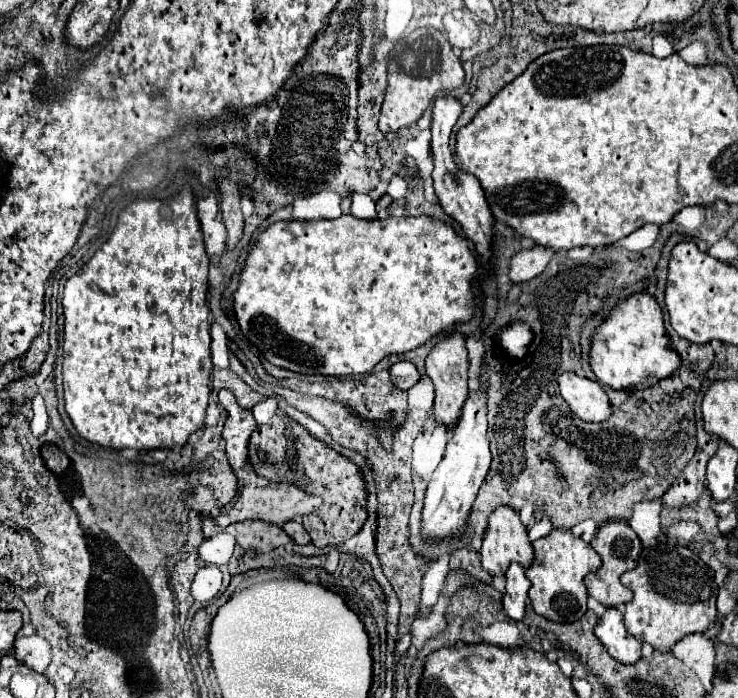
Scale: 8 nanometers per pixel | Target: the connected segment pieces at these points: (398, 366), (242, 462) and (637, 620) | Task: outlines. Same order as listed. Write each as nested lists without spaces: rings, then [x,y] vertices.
[[[400,361],[400,363],[394,363],[394,365],[390,367],[390,379],[392,379],[392,383],[394,383],[396,387],[408,391],[410,387],[414,387],[414,385],[418,383],[420,373],[418,373],[418,369],[416,369],[414,363],[410,363],[410,361]]]
[[[220,389],[218,391],[218,401],[226,409],[226,425],[222,431],[222,437],[226,441],[226,455],[232,467],[236,467],[236,475],[240,467],[250,467],[246,463],[248,453],[248,439],[252,431],[256,429],[256,419],[250,409],[244,409],[238,405],[238,399],[232,391]]]
[[[666,541],[644,547],[636,569],[624,573],[622,583],[634,593],[634,599],[626,603],[624,615],[628,633],[650,643],[658,651],[670,651],[684,635],[706,631],[716,621],[718,585],[714,581],[714,571],[688,547]]]

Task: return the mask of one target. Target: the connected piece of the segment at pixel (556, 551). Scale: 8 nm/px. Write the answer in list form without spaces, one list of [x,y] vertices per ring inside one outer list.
[[[554,529],[550,535],[534,541],[532,547],[534,561],[530,569],[526,569],[526,575],[532,581],[528,597],[534,611],[556,623],[572,623],[580,619],[586,613],[588,599],[584,577],[600,567],[600,555],[590,543],[582,541],[580,537],[574,537],[572,531],[566,529]]]

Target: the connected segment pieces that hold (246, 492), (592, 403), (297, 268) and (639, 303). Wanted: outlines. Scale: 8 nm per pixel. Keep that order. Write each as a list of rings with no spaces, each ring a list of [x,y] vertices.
[[[248,475],[246,479],[242,477],[242,489],[238,491],[238,495],[222,507],[220,515],[214,519],[220,527],[228,527],[232,523],[238,521],[248,521],[248,519],[260,519],[266,523],[274,523],[274,525],[284,525],[290,519],[296,517],[304,517],[312,511],[316,511],[322,503],[322,499],[318,499],[316,495],[306,493],[304,489],[300,489],[298,485],[292,483],[272,483],[272,481],[264,481],[262,477],[258,477],[258,483],[254,485],[254,477],[258,475]]]
[[[562,373],[558,379],[560,395],[570,405],[570,409],[586,423],[602,423],[610,419],[612,405],[606,391],[586,377],[576,373]]]
[[[342,215],[342,217],[338,217],[338,219],[332,219],[332,221],[276,221],[274,225],[270,225],[262,235],[260,235],[260,239],[258,239],[258,243],[254,245],[254,249],[250,251],[250,255],[248,255],[248,259],[246,259],[246,267],[244,267],[244,271],[242,271],[242,275],[240,275],[240,285],[238,285],[238,291],[234,293],[234,313],[236,313],[236,319],[238,319],[238,323],[240,323],[240,329],[242,329],[242,333],[250,339],[250,343],[254,343],[256,347],[258,347],[258,351],[270,361],[270,363],[274,363],[274,365],[278,365],[278,367],[286,367],[286,369],[292,369],[292,371],[298,371],[298,373],[320,373],[320,375],[336,375],[336,377],[352,377],[352,375],[364,375],[364,373],[370,373],[372,369],[374,369],[374,365],[382,359],[382,357],[386,357],[386,355],[392,355],[392,353],[406,353],[406,351],[412,351],[412,349],[416,349],[416,347],[420,347],[420,345],[424,345],[426,341],[430,341],[430,339],[434,339],[438,333],[442,333],[444,329],[448,331],[448,329],[452,329],[452,327],[456,327],[456,325],[462,325],[462,323],[468,323],[472,317],[474,317],[474,291],[472,291],[472,287],[476,285],[476,279],[478,279],[478,259],[476,259],[476,255],[468,249],[468,239],[464,239],[464,237],[460,237],[456,231],[454,231],[454,227],[450,225],[450,223],[444,223],[444,221],[440,221],[440,219],[434,219],[434,217],[428,217],[428,215],[420,215],[420,217],[412,217],[412,215],[408,215],[408,217],[388,217],[388,219],[372,219],[372,221],[364,221],[364,219],[358,219],[358,217],[352,217],[352,215]]]
[[[636,293],[610,313],[610,317],[596,329],[590,349],[590,367],[600,383],[612,389],[646,389],[670,377],[682,359],[670,347],[670,337],[664,331],[662,309],[648,293]]]

